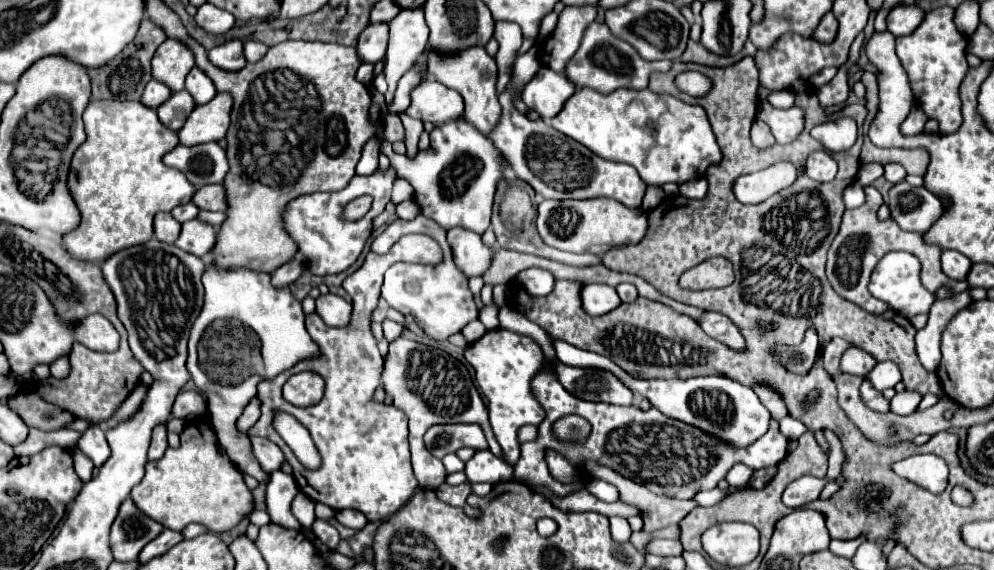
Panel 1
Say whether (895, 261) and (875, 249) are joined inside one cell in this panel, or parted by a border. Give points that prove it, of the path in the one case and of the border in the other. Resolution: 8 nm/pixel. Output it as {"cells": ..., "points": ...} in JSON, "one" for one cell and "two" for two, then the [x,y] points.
{"cells":"two","points":[[871,293],[868,286],[872,272],[879,264],[879,261],[890,252],[907,252],[919,259],[922,265],[920,272],[921,283],[925,288]]}

